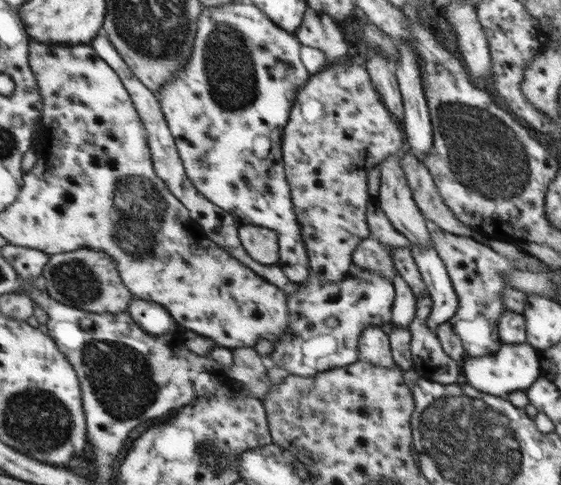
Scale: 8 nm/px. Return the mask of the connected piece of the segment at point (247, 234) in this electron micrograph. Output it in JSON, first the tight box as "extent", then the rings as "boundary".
{"extent":[238,225,280,265],"boundary":[[[242,225],[238,228],[241,244],[247,254],[264,265],[275,265],[280,260],[280,241],[277,232],[261,226]]]}

